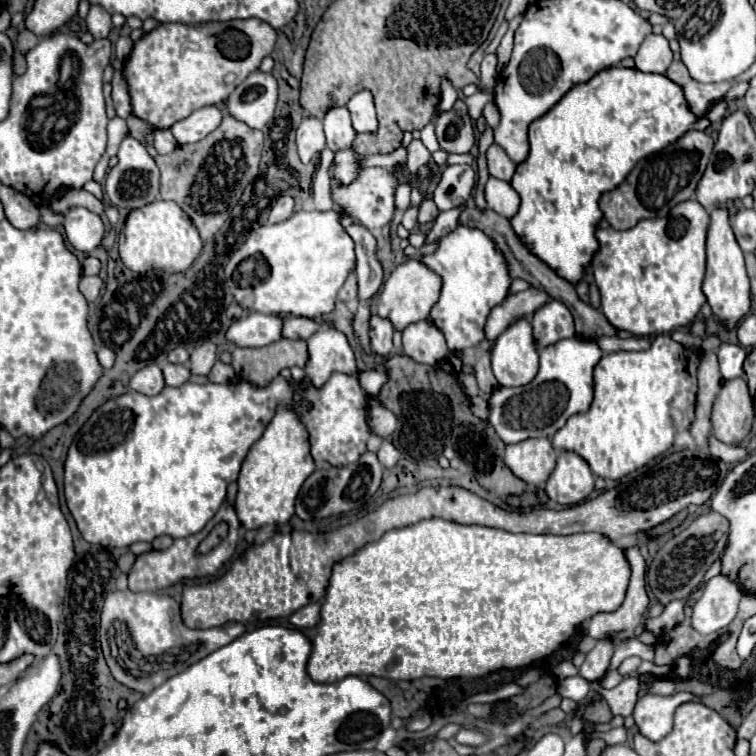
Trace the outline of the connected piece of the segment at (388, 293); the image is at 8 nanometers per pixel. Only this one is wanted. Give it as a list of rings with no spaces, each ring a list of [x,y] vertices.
[[[407,260],[393,270],[389,280],[383,284],[383,290],[377,294],[377,314],[389,318],[397,330],[403,330],[409,322],[427,320],[431,308],[439,300],[441,284],[439,276],[435,276],[435,272],[431,272],[421,260]]]

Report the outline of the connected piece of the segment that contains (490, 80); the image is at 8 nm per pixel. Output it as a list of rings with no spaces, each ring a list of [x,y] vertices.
[[[487,54],[481,62],[481,76],[479,76],[479,90],[487,90],[487,92],[493,92],[493,86],[495,86],[495,70],[497,66],[497,56],[495,54]]]

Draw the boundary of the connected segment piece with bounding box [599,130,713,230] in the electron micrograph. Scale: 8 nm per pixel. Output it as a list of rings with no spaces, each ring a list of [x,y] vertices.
[[[689,130],[665,150],[643,158],[615,190],[605,192],[601,196],[599,206],[603,210],[605,220],[615,230],[629,230],[639,220],[667,216],[675,204],[689,200],[693,196],[693,188],[699,182],[699,172],[703,172],[703,168],[707,166],[709,144],[713,144],[711,136],[699,130]]]

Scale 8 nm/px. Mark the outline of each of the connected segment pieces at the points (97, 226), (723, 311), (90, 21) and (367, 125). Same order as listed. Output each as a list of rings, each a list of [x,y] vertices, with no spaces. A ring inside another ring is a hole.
[[[71,208],[65,212],[65,234],[67,240],[81,252],[95,250],[103,240],[103,222],[97,214],[87,208]]]
[[[715,208],[711,214],[711,226],[707,230],[707,274],[703,280],[703,292],[707,296],[713,314],[719,320],[727,322],[727,326],[735,326],[749,312],[751,304],[749,276],[745,272],[743,250],[739,248],[735,234],[731,232],[727,208]]]
[[[99,6],[89,8],[85,22],[87,22],[87,30],[93,34],[93,38],[107,38],[111,32],[111,14]]]
[[[369,90],[357,92],[349,102],[347,110],[351,112],[355,132],[377,132],[377,114],[373,104],[373,94]]]

